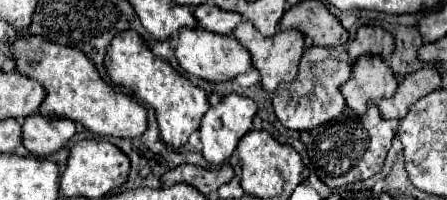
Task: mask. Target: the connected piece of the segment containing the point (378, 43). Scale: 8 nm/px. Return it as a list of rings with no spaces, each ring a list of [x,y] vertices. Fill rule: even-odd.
[[[363,25],[357,29],[357,35],[353,39],[353,43],[349,45],[347,49],[347,55],[355,61],[357,57],[361,55],[367,55],[367,53],[373,53],[373,55],[381,55],[383,59],[389,59],[391,53],[393,53],[393,37],[391,33],[387,33],[385,29],[381,27],[369,27],[369,25]]]

